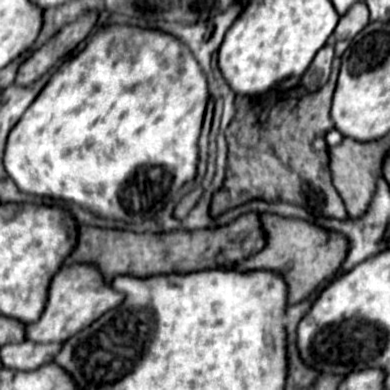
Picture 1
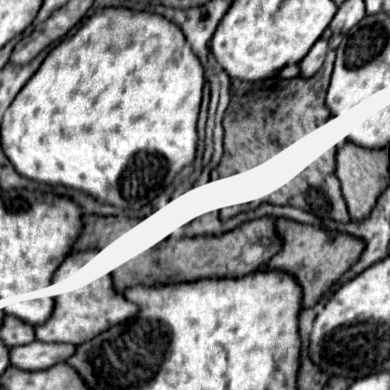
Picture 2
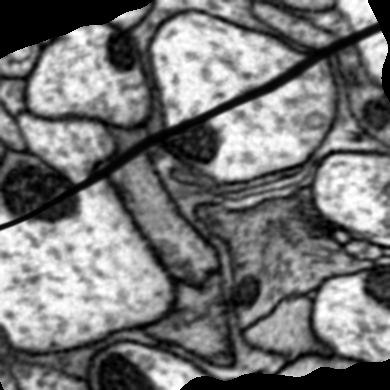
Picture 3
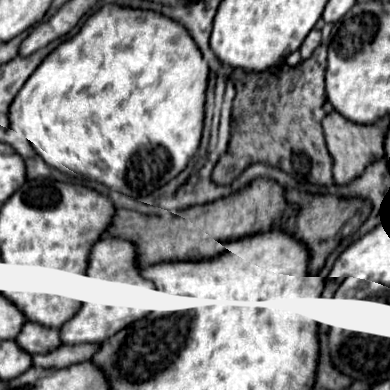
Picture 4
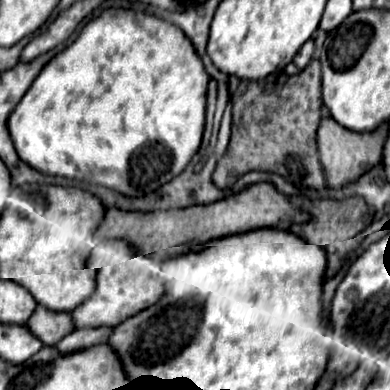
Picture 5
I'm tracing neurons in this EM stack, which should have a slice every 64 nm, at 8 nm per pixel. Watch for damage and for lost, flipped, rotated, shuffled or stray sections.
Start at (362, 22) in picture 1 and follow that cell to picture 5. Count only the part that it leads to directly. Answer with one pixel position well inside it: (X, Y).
(339, 6)

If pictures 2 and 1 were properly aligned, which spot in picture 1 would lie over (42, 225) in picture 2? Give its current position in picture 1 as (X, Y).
(45, 230)

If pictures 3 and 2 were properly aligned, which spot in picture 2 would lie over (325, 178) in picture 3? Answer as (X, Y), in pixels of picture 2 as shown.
(231, 58)

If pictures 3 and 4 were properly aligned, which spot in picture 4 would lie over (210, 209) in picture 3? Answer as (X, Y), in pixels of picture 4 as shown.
(214, 177)

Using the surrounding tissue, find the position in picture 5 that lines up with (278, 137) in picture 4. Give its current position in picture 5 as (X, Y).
(274, 151)

